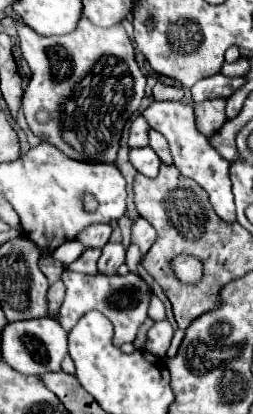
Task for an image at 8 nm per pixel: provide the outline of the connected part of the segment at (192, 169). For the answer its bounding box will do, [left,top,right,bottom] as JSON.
[144,101,236,223]

